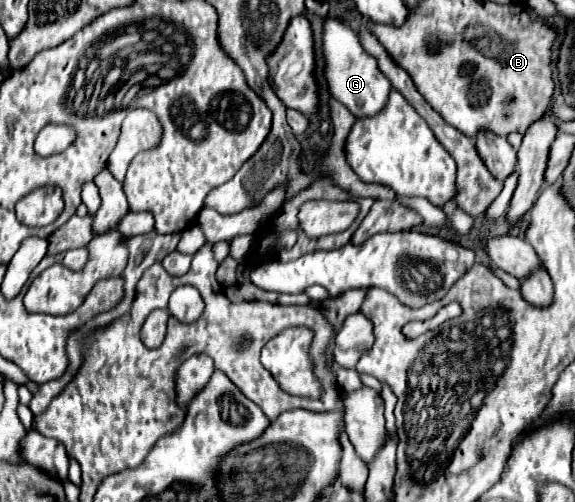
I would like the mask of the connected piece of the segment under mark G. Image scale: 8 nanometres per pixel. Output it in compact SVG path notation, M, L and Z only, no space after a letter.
M326 17L322 25L322 53L324 53L324 79L328 91L334 99L344 103L354 117L370 117L376 115L390 93L390 81L380 73L376 59L368 55L358 39L358 35L344 25L340 19Z

